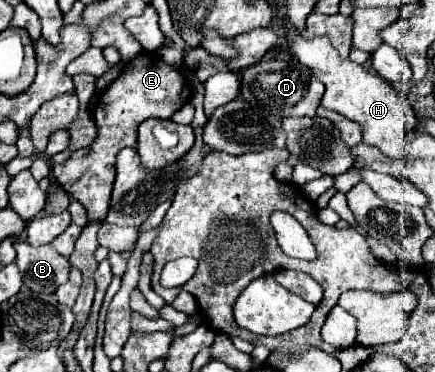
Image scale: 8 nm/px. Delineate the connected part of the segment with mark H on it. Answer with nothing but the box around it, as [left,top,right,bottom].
[286,24,418,158]

